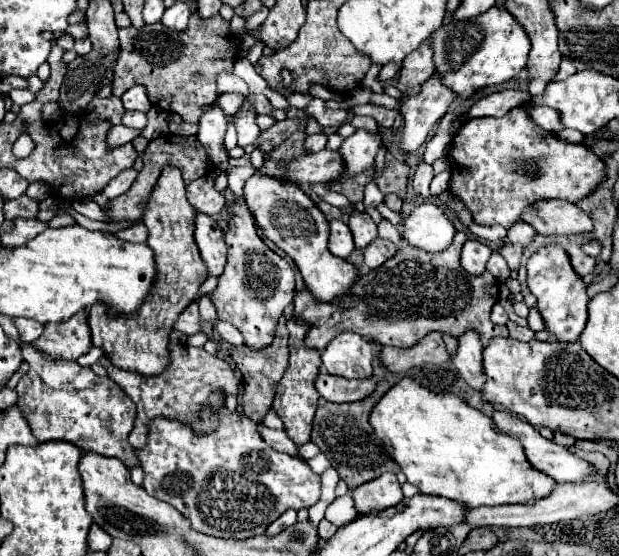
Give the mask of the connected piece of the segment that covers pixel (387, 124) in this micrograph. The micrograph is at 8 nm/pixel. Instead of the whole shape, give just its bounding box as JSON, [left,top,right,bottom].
[351,103,397,129]

